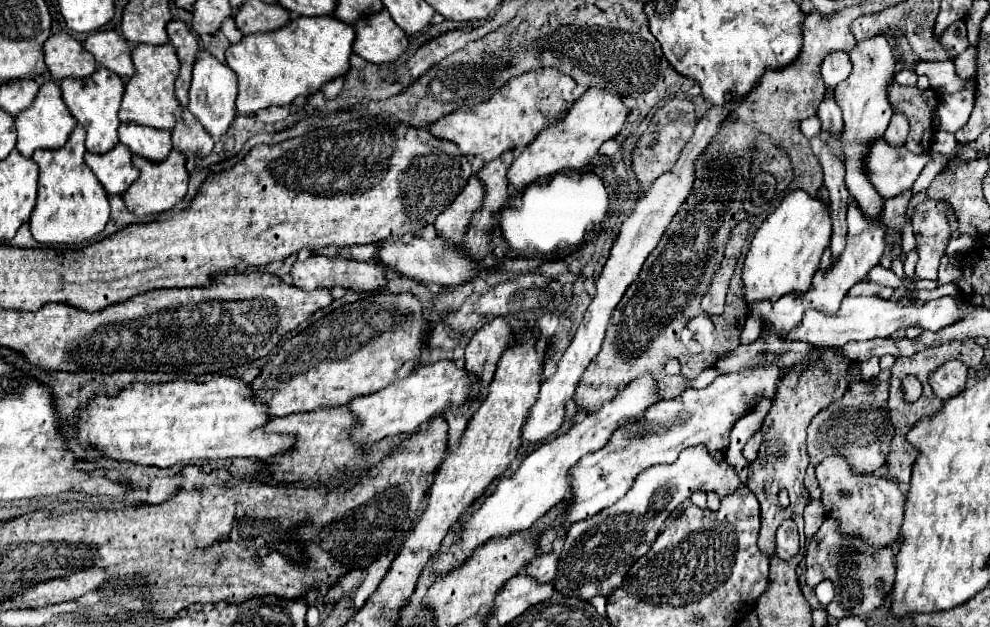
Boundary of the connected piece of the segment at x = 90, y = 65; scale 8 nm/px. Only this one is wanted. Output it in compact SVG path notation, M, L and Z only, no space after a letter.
M65 33L51 35L43 43L43 55L47 69L55 79L87 77L97 67L91 53L85 51L79 41Z

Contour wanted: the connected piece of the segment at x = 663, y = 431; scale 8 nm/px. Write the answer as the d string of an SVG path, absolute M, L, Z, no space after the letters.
M763 363L751 367L749 371L719 375L711 385L703 389L685 389L679 397L669 401L659 401L659 405L651 405L647 413L643 413L643 421L635 421L629 427L615 429L611 441L595 453L589 453L571 469L571 483L569 495L565 503L563 517L559 517L557 525L549 525L537 533L535 545L537 555L545 555L551 551L555 539L563 537L567 529L575 521L583 521L601 513L615 501L619 501L629 487L633 485L635 477L645 469L661 463L673 463L677 455L693 445L705 445L709 453L715 457L723 453L729 445L729 431L739 417L749 413L759 399L773 399L777 379L781 377L783 369L775 363Z

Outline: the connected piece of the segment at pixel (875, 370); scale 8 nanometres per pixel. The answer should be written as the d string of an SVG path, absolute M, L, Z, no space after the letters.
M869 357L859 363L859 373L865 381L873 381L879 375L879 357Z

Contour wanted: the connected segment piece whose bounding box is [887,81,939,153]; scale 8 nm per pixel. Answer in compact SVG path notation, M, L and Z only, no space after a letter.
M891 81L887 99L891 101L893 111L899 111L909 119L907 148L913 153L929 151L933 141L933 111L939 103L939 93L933 89L919 91L917 87L901 87Z

